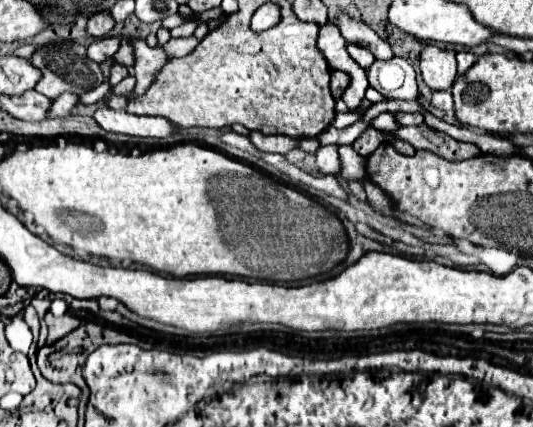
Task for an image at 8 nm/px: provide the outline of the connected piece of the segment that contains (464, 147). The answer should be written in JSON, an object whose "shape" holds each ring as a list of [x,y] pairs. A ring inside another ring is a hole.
{"shape":[[[425,122],[421,126],[407,126],[407,128],[397,128],[389,132],[393,138],[405,140],[411,146],[415,146],[417,150],[429,150],[433,154],[439,154],[443,158],[447,158],[449,162],[457,162],[457,160],[467,160],[471,156],[479,156],[481,150],[475,144],[469,142],[459,142],[439,130],[429,128]]]}

